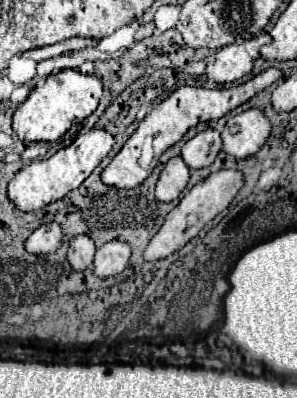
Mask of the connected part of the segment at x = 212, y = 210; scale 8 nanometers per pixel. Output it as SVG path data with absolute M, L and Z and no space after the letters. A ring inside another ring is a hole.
M219 169L211 173L207 179L199 181L191 191L185 193L185 197L179 201L179 205L169 211L165 217L163 227L157 231L157 235L149 241L145 249L145 259L147 261L157 261L163 257L169 257L171 253L179 251L187 241L197 237L197 233L211 221L215 219L223 209L229 207L229 203L235 199L239 189L243 187L243 171L239 169Z

